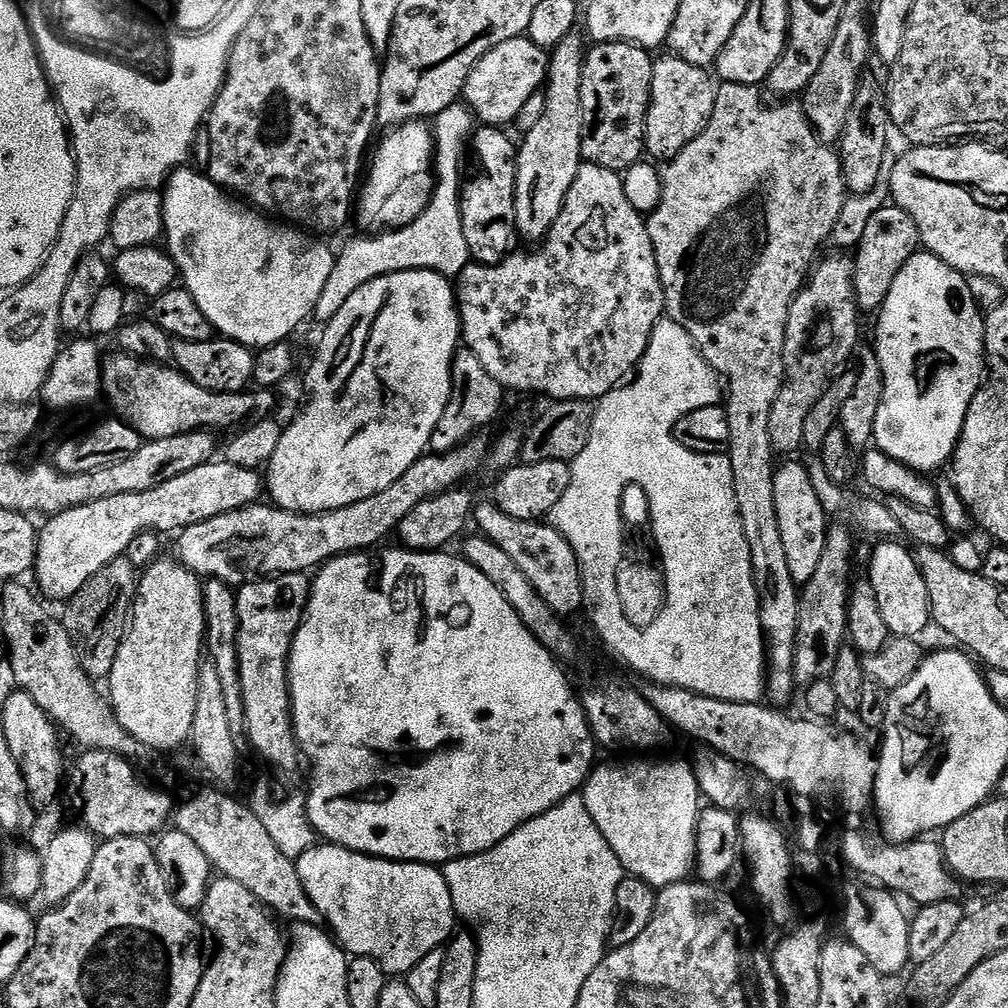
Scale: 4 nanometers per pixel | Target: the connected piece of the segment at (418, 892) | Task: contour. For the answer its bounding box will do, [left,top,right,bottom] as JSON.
[294,842,458,977]

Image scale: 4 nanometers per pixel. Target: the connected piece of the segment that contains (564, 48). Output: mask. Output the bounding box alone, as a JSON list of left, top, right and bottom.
[514,34,586,241]

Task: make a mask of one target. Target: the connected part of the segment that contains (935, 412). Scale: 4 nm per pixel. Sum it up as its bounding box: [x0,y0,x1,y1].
[874,250,986,474]

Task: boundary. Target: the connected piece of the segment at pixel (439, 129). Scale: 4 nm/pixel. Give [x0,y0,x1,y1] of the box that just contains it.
[315,103,474,322]

